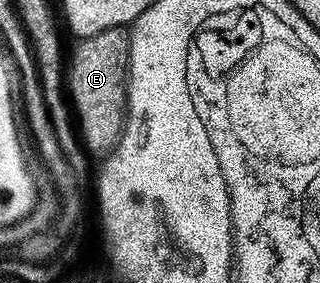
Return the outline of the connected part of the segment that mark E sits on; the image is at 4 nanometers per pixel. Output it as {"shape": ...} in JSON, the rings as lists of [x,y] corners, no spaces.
{"shape":[[[122,27],[102,29],[94,37],[79,40],[66,63],[66,94],[78,124],[83,150],[106,157],[116,148],[124,131],[128,109],[128,58],[132,40]]]}

